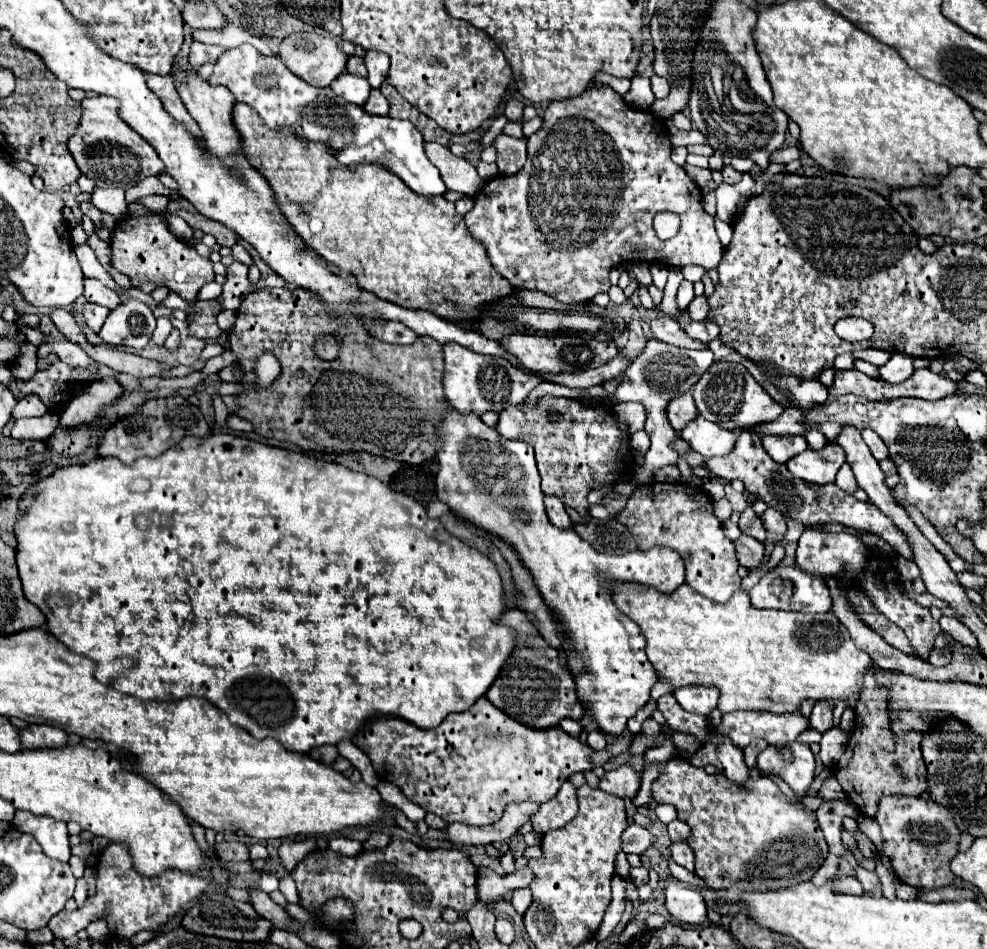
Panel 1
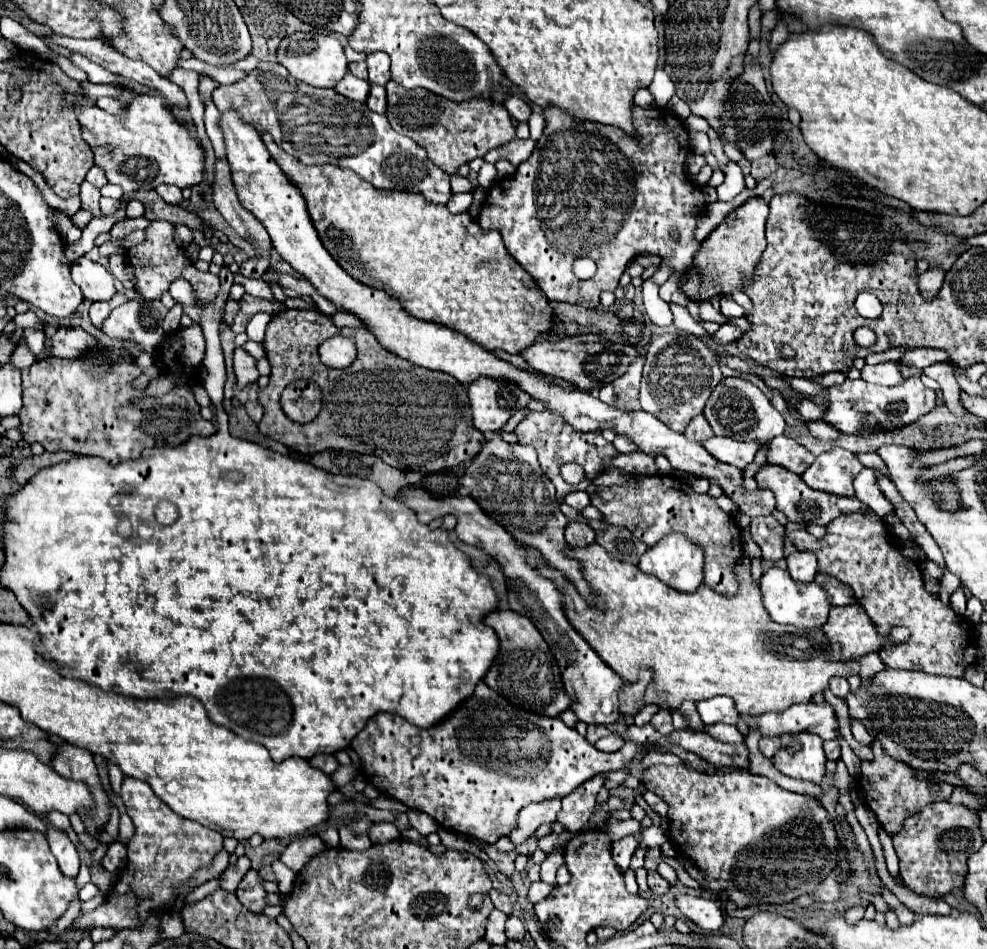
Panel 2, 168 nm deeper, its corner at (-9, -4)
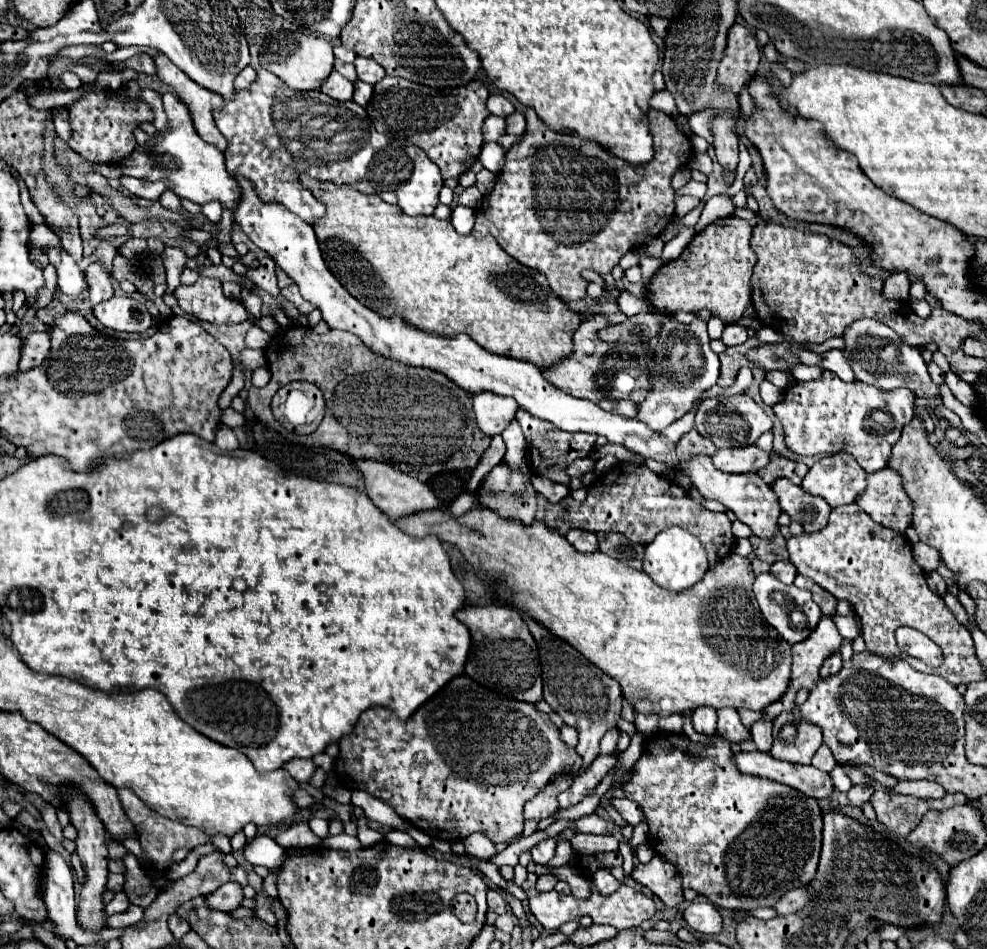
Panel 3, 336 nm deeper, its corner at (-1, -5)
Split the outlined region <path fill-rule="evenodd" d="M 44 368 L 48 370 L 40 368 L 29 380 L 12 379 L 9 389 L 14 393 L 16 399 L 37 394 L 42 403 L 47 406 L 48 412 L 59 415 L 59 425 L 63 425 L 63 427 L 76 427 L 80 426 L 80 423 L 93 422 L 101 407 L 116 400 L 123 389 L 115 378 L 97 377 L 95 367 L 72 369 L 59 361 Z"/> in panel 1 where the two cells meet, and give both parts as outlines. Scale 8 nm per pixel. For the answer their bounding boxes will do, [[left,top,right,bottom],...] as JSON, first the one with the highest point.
[[9,361,100,415],[59,378,123,427]]

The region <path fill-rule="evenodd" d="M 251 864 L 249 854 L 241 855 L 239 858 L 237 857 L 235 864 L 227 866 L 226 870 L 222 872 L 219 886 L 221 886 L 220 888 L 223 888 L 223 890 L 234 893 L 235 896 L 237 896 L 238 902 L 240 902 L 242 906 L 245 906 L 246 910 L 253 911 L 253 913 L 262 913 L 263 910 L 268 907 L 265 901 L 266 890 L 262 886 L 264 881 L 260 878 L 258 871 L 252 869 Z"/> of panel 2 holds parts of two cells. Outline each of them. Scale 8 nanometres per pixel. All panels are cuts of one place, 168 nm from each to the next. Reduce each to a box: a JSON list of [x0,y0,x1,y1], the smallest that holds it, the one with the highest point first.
[[219,854,252,893],[234,869,268,913]]

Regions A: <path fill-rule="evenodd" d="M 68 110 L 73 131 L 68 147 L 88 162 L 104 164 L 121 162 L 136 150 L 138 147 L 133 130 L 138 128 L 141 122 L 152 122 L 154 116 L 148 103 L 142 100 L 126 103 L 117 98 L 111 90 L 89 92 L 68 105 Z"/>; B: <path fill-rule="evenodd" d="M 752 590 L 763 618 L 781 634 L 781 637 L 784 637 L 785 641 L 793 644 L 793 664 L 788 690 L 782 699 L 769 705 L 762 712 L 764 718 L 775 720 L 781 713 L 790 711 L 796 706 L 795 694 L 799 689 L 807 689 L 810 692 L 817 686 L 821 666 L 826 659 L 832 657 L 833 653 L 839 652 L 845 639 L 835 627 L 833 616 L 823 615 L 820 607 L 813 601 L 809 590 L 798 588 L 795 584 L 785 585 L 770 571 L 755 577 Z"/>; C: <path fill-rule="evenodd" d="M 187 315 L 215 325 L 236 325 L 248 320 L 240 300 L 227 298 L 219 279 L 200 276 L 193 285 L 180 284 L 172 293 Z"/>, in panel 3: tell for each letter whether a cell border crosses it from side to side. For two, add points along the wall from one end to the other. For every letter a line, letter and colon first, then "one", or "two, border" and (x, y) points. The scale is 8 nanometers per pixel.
A: one
B: two, border (822, 614), (811, 632), (803, 640), (793, 644)
C: one

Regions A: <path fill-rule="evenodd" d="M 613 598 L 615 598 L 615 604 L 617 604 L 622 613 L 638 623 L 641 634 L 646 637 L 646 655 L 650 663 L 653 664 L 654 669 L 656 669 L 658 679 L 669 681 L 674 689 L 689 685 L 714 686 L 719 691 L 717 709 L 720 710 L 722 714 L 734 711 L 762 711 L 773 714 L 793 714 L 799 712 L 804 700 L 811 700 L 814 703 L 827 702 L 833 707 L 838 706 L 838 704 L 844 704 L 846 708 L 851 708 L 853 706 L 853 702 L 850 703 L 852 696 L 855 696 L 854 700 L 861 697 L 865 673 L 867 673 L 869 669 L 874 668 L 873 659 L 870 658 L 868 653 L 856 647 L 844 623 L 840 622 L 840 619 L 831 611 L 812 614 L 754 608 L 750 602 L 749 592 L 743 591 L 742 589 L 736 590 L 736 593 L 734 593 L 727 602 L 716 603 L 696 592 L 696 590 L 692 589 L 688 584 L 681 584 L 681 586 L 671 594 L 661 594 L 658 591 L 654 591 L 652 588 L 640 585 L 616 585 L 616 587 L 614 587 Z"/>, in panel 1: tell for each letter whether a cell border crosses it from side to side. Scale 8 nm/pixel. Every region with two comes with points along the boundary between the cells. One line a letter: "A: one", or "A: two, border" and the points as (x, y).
A: one

